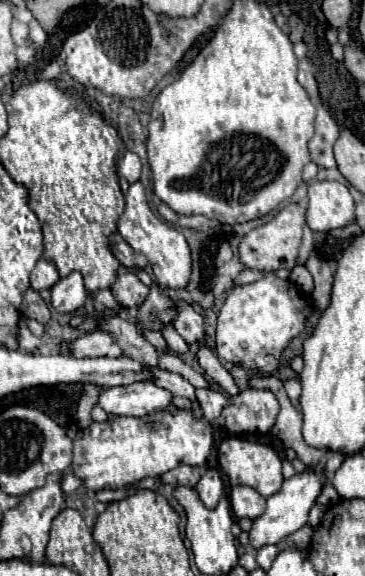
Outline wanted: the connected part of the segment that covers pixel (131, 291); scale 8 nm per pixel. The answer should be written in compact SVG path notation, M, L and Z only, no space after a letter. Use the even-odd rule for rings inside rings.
M122 272L118 274L114 286L112 286L112 294L116 298L116 302L122 308L138 308L146 296L148 296L150 288L144 286L134 272Z

